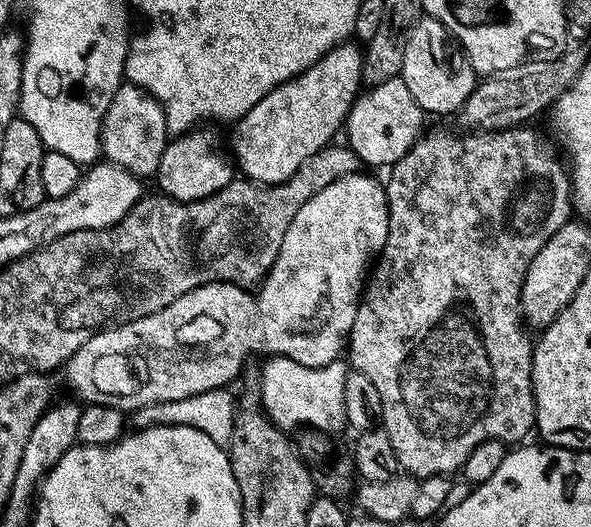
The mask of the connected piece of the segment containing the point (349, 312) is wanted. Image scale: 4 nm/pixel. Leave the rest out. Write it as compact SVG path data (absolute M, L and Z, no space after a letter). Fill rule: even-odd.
M356 174L337 178L337 182L333 182L333 186L325 186L325 190L321 190L321 194L313 194L313 198L309 198L309 202L305 202L305 206L301 206L301 210L297 210L297 214L287 231L288 240L281 242L281 250L277 254L275 265L271 267L271 271L262 281L261 287L258 289L260 292L256 296L250 296L252 293L246 288L239 287L238 284L226 282L201 284L193 290L181 294L181 298L177 298L169 306L165 306L153 314L137 316L133 320L116 323L114 326L104 328L93 338L89 338L89 342L85 342L85 346L81 346L81 350L77 350L77 354L70 356L65 365L67 384L76 392L72 393L84 405L100 404L106 408L116 408L118 412L130 414L139 408L157 402L173 402L177 398L193 398L193 394L205 394L205 390L227 388L230 385L230 380L235 375L236 379L244 371L243 360L249 359L254 352L264 352L264 357L267 358L284 356L301 366L309 366L310 368L320 368L326 364L336 363L342 357L339 355L342 352L344 355L345 349L348 347L349 337L353 330L353 318L357 318L361 293L365 287L365 277L368 275L373 261L378 257L379 251L385 246L385 238L389 234L387 189L380 181L378 184L373 177L363 175Z

